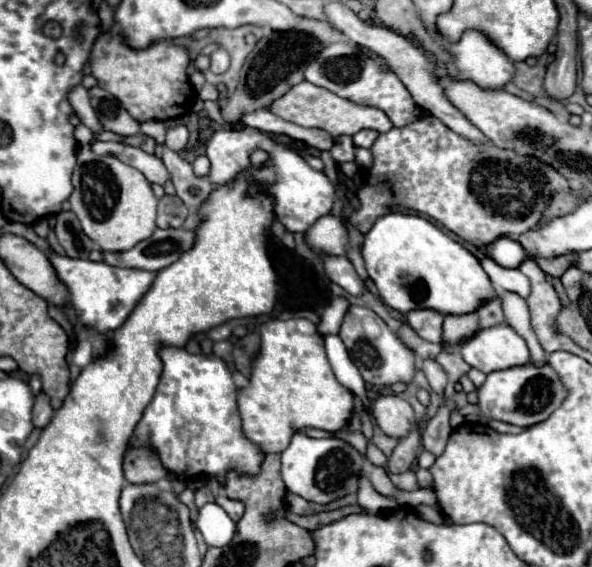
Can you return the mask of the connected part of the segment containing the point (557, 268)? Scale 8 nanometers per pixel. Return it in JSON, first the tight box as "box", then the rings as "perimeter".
{"box":[533,255,575,277],"perimeter":[[[571,255],[571,257],[553,257],[553,259],[545,259],[545,257],[533,257],[535,259],[535,263],[541,267],[541,271],[543,273],[547,273],[547,275],[551,275],[551,277],[561,277],[563,273],[565,273],[565,269],[573,263],[573,259],[575,259],[575,255]]]}

